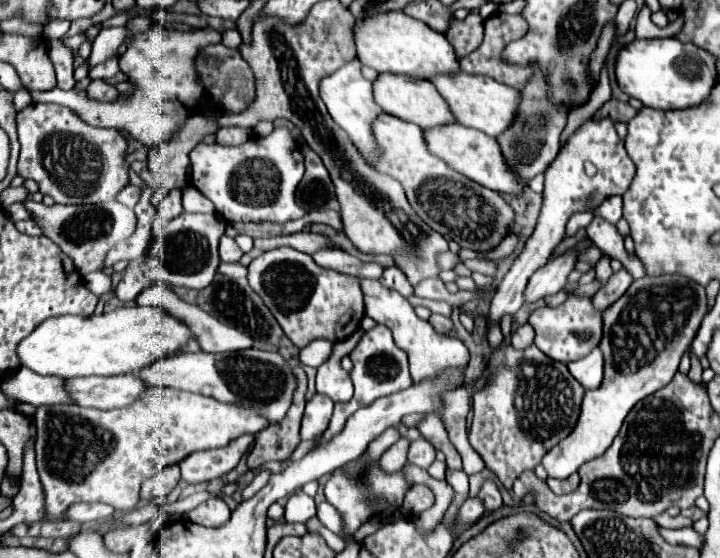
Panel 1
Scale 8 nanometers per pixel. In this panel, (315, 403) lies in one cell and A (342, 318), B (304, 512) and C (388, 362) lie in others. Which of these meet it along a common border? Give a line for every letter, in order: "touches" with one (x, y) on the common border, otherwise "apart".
A: apart
B: apart
C: touches (328, 424)

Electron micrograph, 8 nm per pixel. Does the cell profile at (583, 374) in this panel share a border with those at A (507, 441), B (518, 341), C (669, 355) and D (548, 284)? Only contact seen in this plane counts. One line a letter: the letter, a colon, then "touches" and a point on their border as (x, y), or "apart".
A: touches (575, 377)
B: apart
C: touches (603, 369)
D: apart

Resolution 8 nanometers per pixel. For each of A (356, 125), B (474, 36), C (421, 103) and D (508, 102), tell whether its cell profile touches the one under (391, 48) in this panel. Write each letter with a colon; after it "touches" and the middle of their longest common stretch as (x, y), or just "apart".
A: touches (359, 60)
B: touches (452, 45)
C: touches (405, 75)
D: touches (446, 75)

